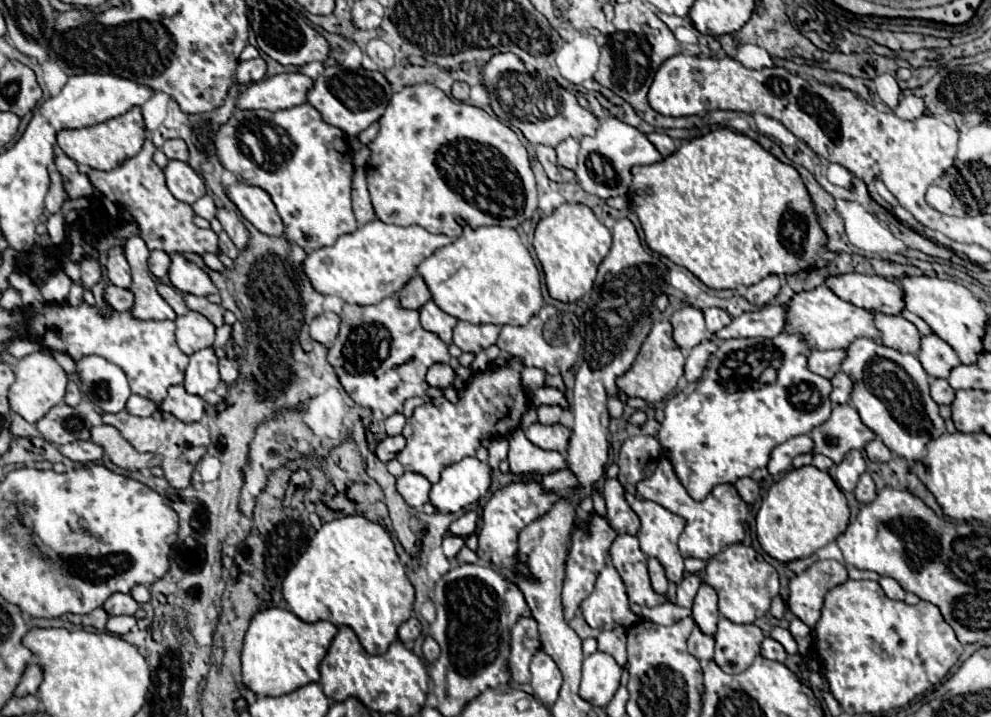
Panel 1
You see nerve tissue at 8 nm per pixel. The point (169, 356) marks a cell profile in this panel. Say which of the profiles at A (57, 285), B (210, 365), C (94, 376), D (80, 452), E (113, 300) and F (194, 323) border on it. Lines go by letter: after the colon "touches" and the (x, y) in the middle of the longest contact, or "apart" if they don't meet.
A: touches (56, 303)
B: touches (185, 369)
C: touches (110, 362)
D: apart
E: touches (120, 312)
F: touches (176, 341)

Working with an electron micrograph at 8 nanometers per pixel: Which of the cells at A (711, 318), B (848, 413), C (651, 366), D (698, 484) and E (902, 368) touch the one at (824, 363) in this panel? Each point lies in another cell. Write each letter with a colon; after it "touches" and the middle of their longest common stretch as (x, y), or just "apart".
A: apart
B: apart
C: apart
D: touches (812, 371)
E: touches (843, 360)

